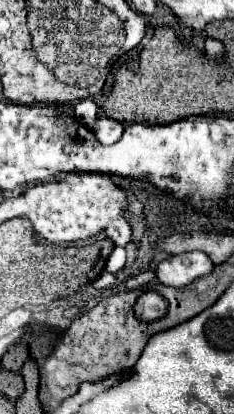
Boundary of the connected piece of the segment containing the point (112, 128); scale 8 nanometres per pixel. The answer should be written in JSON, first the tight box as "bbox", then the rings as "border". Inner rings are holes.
{"bbox":[93,116,123,144],"border":[[[101,116],[101,118],[97,118],[97,122],[93,126],[93,134],[97,136],[97,140],[101,144],[113,144],[113,142],[117,142],[121,138],[123,124],[117,122],[117,120],[113,120],[113,118]]]}

